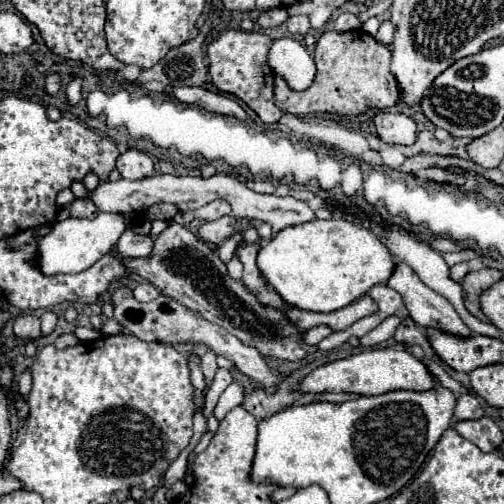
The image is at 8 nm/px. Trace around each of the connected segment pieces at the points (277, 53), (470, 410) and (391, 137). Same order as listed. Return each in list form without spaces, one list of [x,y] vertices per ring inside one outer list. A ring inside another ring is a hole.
[[[285,36],[273,40],[269,48],[269,68],[287,80],[287,86],[293,92],[307,90],[315,80],[315,62],[309,56],[299,54],[299,42]],[[299,78],[299,80],[295,80]]]
[[[463,394],[457,404],[455,404],[455,420],[461,422],[461,420],[477,420],[483,416],[483,408],[477,400],[475,394]]]
[[[379,112],[375,116],[375,128],[377,136],[387,144],[413,144],[417,138],[417,124],[413,118],[405,114],[391,114],[391,112]]]

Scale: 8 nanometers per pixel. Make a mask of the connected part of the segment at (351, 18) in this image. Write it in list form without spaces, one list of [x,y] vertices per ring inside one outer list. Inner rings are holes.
[[[343,12],[337,16],[335,20],[335,30],[337,32],[349,32],[349,30],[357,30],[361,26],[361,20],[359,16],[351,14],[351,12]]]

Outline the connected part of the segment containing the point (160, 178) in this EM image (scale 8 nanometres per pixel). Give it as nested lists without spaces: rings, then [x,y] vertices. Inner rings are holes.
[[[155,174],[145,180],[117,180],[117,182],[101,182],[95,192],[91,192],[91,200],[101,212],[145,212],[149,206],[159,204],[159,202],[171,202],[179,210],[193,210],[201,208],[213,200],[225,200],[233,208],[233,216],[237,220],[259,220],[259,222],[269,222],[273,226],[273,234],[281,232],[283,228],[305,224],[315,218],[313,210],[291,196],[279,198],[273,194],[257,194],[249,190],[245,184],[241,184],[237,178],[227,176],[227,174],[215,174],[211,178],[197,178],[197,176],[171,176],[171,174]]]

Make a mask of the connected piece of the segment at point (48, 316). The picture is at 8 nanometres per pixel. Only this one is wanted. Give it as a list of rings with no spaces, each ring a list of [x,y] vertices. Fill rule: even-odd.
[[[45,312],[45,314],[41,316],[41,334],[43,334],[43,336],[49,336],[49,334],[53,332],[55,324],[57,324],[57,316],[55,316],[53,312]]]

